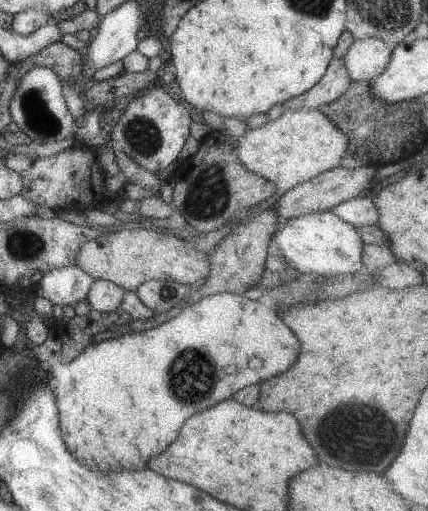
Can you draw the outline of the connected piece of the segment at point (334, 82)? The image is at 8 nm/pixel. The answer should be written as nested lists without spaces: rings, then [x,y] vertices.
[[[331,58],[320,80],[311,86],[306,92],[281,103],[288,110],[312,110],[318,109],[325,104],[330,104],[352,82],[342,59]]]

